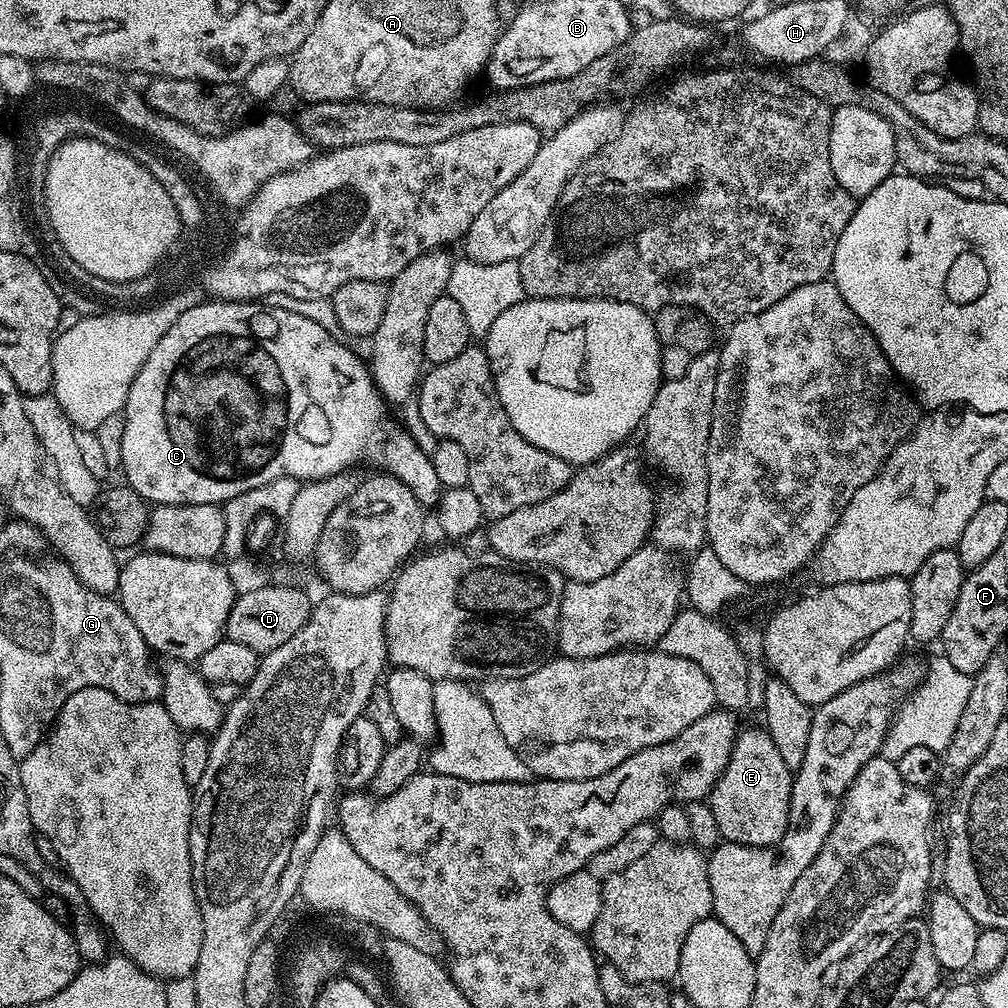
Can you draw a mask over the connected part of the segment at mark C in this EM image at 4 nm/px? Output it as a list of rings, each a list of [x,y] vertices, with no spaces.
[[[201,302],[188,308],[186,314],[162,334],[158,346],[150,350],[146,362],[138,370],[130,386],[130,394],[124,403],[122,419],[124,433],[120,436],[120,460],[124,463],[124,476],[128,487],[133,488],[142,499],[158,504],[219,504],[254,490],[254,486],[266,486],[274,478],[289,476],[301,482],[321,480],[339,472],[355,469],[355,464],[373,464],[373,469],[393,476],[402,481],[421,502],[439,501],[442,491],[438,474],[434,471],[434,462],[420,452],[416,452],[416,440],[408,432],[396,432],[384,444],[384,431],[388,420],[384,417],[386,401],[372,380],[369,365],[356,352],[351,352],[343,339],[335,340],[312,316],[303,316],[300,312],[291,312],[288,308],[259,308],[256,302]]]

